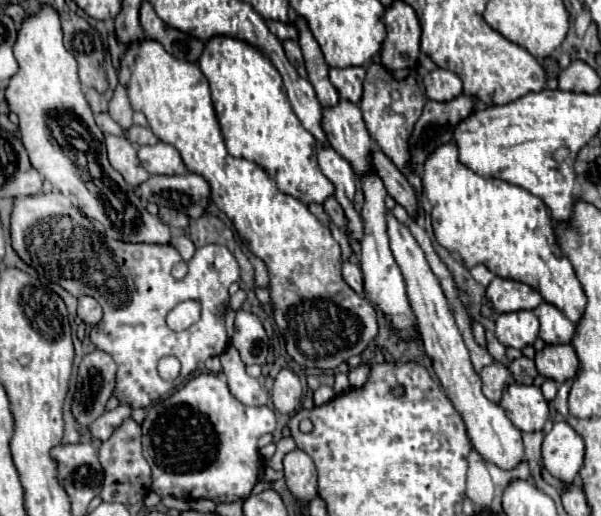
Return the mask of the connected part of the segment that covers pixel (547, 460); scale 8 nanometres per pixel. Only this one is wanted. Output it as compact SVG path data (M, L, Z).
M553 423L543 439L543 467L563 483L573 483L583 467L585 445L575 429L565 423Z

